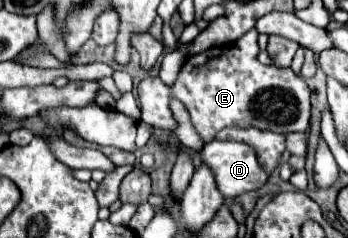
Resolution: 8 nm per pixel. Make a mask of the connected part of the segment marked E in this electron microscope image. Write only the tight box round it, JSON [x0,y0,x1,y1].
[138,29,310,143]

